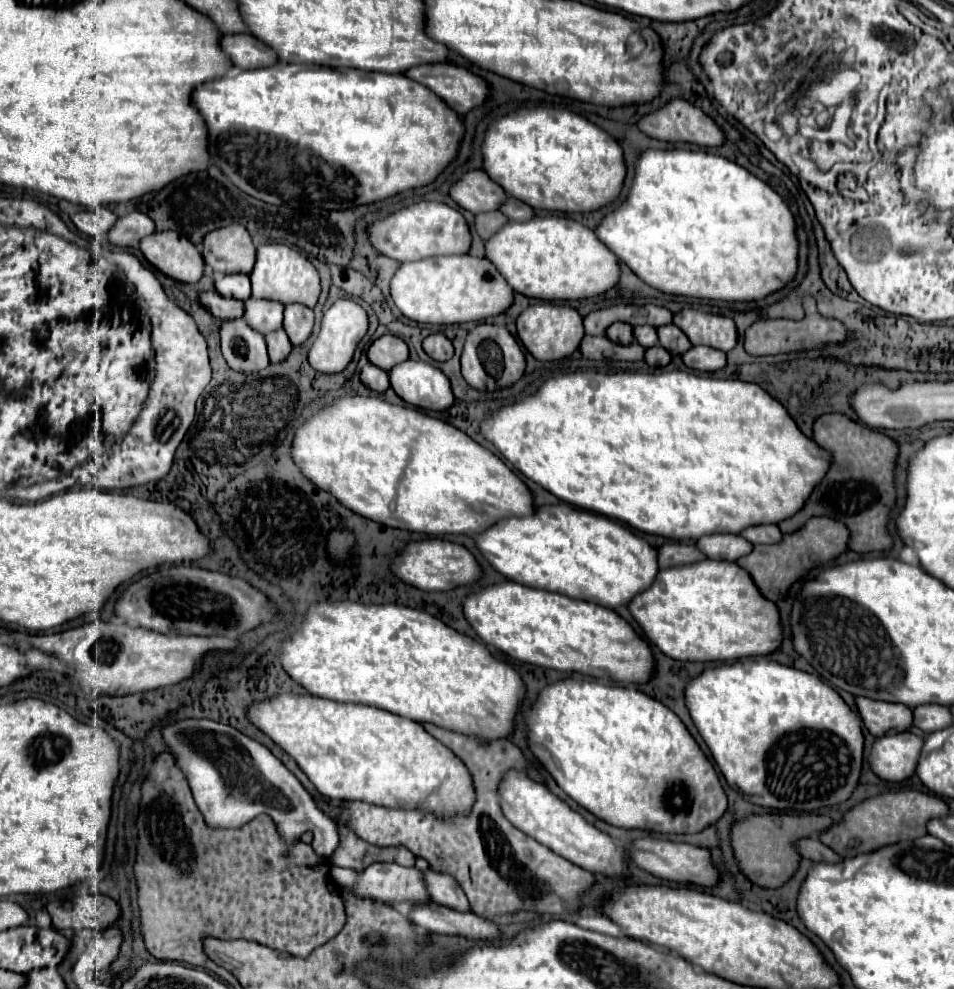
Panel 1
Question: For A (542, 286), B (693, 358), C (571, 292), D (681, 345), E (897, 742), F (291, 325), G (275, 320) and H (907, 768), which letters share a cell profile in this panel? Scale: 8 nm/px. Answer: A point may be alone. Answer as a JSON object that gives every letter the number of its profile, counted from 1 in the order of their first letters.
{"A":1,"B":2,"C":1,"D":3,"E":4,"F":5,"G":6,"H":4}

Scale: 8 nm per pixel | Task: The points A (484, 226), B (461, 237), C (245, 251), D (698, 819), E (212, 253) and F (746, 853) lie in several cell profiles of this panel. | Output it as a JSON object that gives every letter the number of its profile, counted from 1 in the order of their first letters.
{"A":1,"B":2,"C":3,"D":4,"E":3,"F":5}

